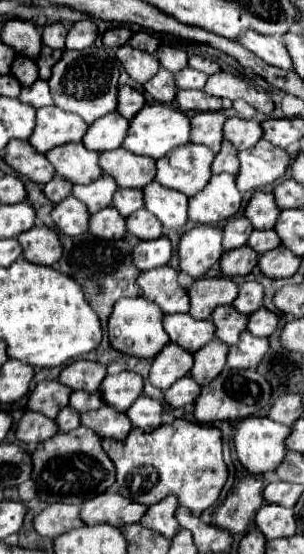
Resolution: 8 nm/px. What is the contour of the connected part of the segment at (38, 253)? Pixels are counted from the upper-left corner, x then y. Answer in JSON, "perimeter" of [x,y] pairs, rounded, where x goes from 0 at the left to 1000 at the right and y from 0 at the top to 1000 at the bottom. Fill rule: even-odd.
{"perimeter":[[[115,406],[76,424],[56,428],[56,435],[76,446],[76,468],[102,471],[115,478],[181,478],[194,471],[201,453],[201,435],[188,421],[161,410]]]}

